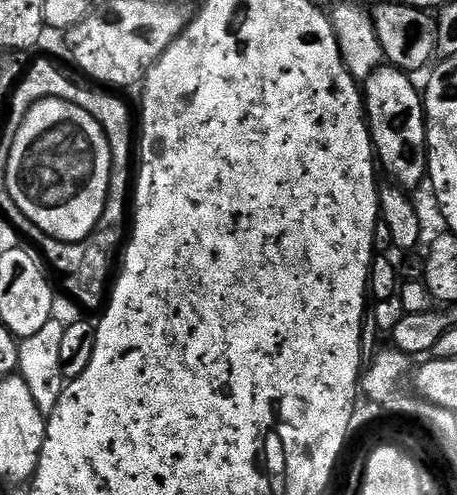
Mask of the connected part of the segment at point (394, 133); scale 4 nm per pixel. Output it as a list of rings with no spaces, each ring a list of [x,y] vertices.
[[[381,65],[364,80],[364,102],[366,105],[366,121],[370,125],[370,140],[374,142],[374,154],[381,170],[391,175],[393,182],[403,189],[418,187],[428,175],[426,165],[426,112],[424,99],[414,88],[414,83],[407,72],[399,67]]]

